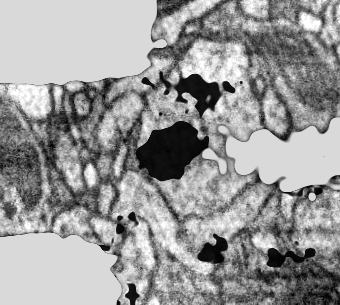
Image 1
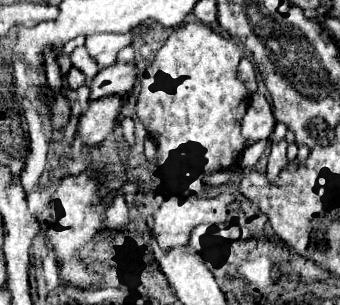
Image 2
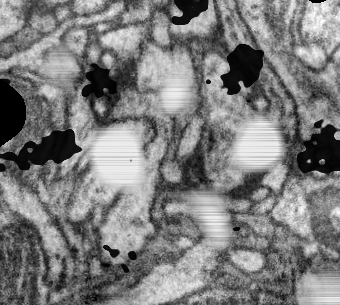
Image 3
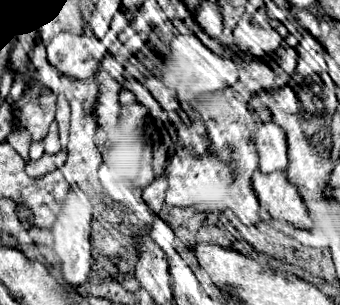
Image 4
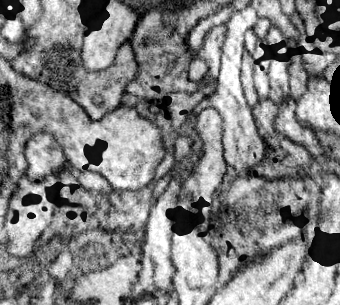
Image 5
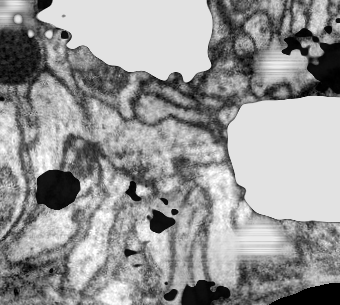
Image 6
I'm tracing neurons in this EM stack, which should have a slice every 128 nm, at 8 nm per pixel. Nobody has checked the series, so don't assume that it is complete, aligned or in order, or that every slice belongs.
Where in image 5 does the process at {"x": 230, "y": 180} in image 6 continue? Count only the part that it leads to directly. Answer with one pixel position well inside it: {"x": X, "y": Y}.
{"x": 196, "y": 266}

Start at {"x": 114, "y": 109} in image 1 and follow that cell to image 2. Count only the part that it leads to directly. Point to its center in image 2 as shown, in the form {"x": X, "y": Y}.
{"x": 102, "y": 117}

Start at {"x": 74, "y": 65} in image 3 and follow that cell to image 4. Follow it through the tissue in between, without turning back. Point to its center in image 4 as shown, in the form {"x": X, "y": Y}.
{"x": 305, "y": 21}

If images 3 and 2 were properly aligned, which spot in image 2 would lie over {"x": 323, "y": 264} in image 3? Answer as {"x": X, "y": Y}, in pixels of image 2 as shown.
{"x": 294, "y": 241}

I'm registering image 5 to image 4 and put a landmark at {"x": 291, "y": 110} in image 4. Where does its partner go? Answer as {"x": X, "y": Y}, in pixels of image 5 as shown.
{"x": 23, "y": 106}

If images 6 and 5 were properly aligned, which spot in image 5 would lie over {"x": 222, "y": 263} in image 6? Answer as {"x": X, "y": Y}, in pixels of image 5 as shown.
{"x": 189, "y": 253}

